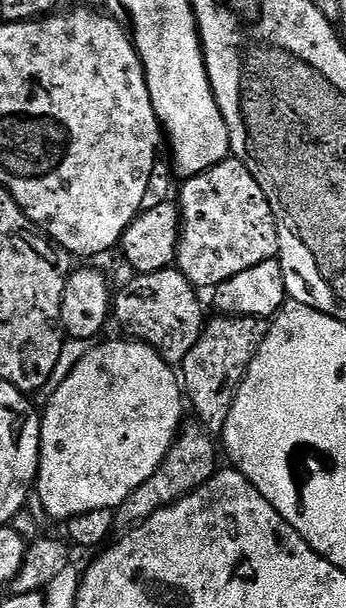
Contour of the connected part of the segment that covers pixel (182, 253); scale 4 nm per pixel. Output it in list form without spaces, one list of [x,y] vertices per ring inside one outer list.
[[[228,156],[213,168],[193,175],[182,184],[184,186],[180,188],[179,198],[177,197],[177,206],[181,211],[177,269],[192,286],[214,288],[237,276],[239,270],[257,268],[257,264],[278,255],[279,229],[275,223],[273,208],[269,208],[265,192],[261,192],[257,180],[253,180],[245,164],[241,164],[234,156]]]

